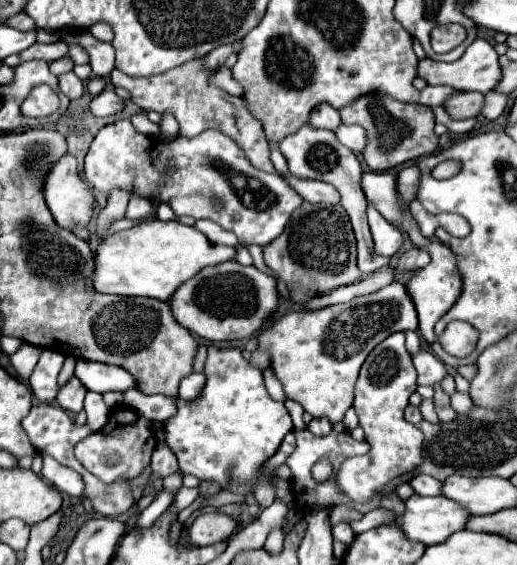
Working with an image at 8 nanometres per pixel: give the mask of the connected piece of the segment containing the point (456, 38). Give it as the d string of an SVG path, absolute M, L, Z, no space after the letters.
M436 26L436 30L432 30L432 48L436 52L448 52L452 48L456 48L462 40L466 38L466 32L462 26Z

